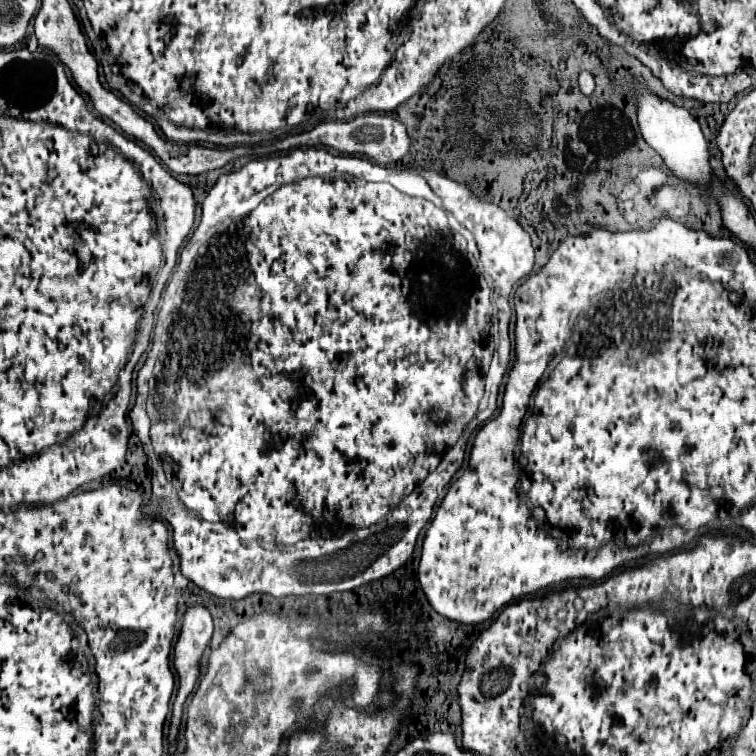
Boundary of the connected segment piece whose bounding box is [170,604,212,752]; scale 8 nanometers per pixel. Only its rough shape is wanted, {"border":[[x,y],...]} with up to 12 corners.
{"border":[[202,604],[188,606],[174,644],[178,692],[170,744],[182,706],[198,680],[198,664],[212,638],[212,616]]}

